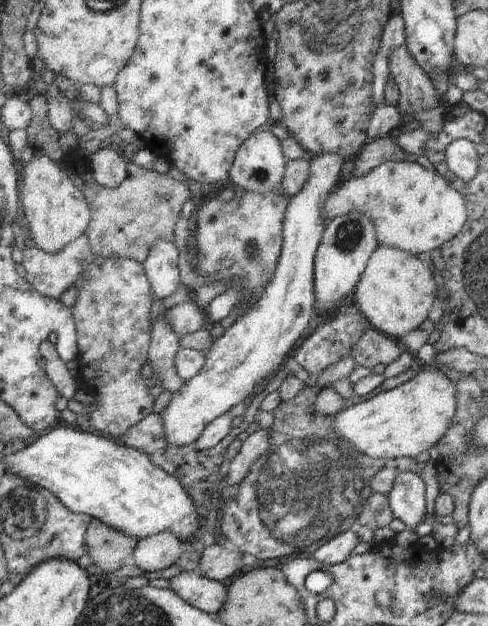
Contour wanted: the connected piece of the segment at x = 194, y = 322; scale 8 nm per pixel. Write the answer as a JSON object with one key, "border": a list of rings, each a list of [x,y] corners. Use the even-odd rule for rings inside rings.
{"border":[[[192,299],[166,310],[165,319],[180,337],[210,326],[208,311],[203,312]]]}

